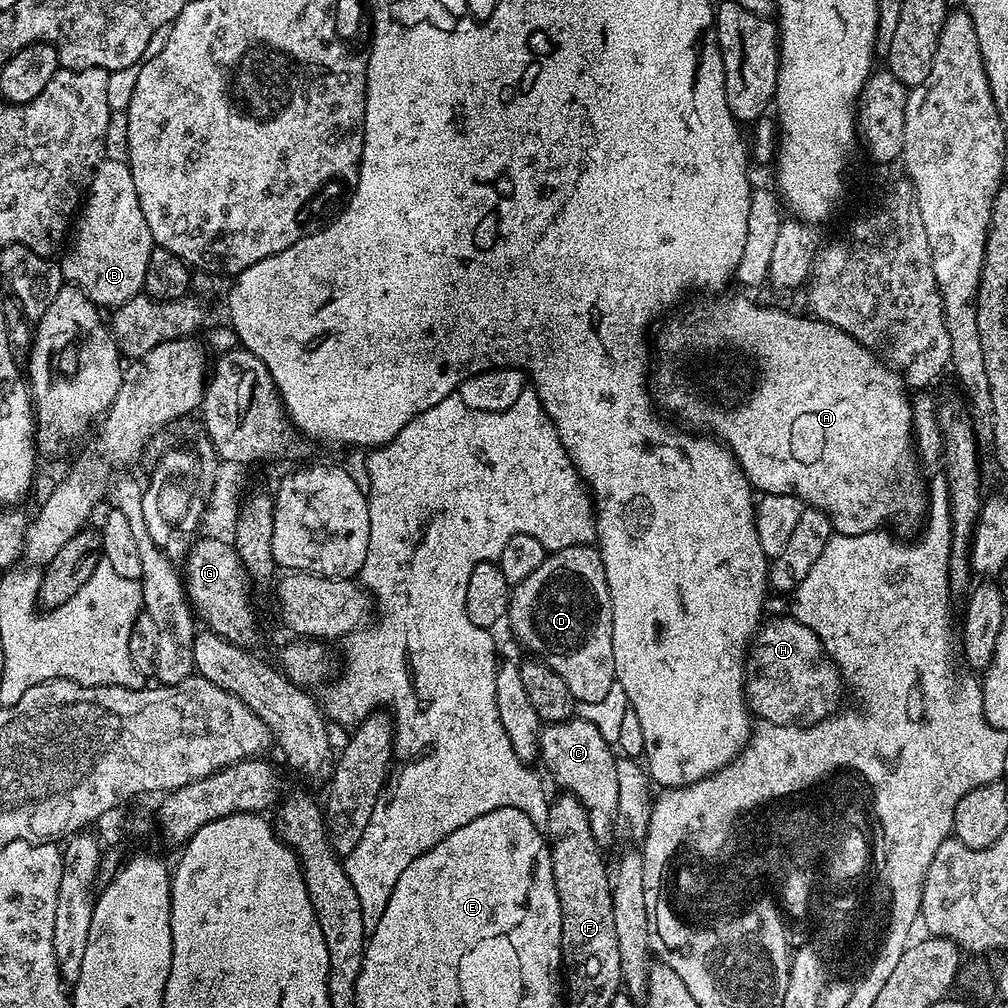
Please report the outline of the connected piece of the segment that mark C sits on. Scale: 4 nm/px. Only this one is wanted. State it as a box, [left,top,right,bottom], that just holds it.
[539,718,618,846]

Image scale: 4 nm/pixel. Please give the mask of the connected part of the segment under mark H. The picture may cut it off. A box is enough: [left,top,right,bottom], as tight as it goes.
[744,614,842,726]

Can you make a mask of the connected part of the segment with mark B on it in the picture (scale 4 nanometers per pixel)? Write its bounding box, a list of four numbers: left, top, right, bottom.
[59,159,153,310]

